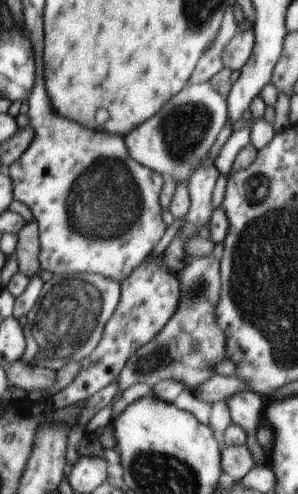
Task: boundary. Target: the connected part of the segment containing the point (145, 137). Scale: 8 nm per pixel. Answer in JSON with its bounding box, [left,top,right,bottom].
[124,81,226,184]

